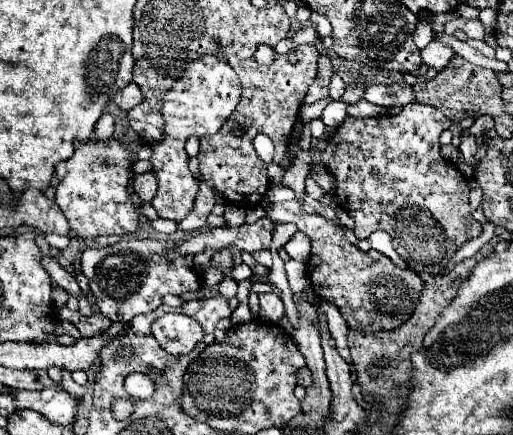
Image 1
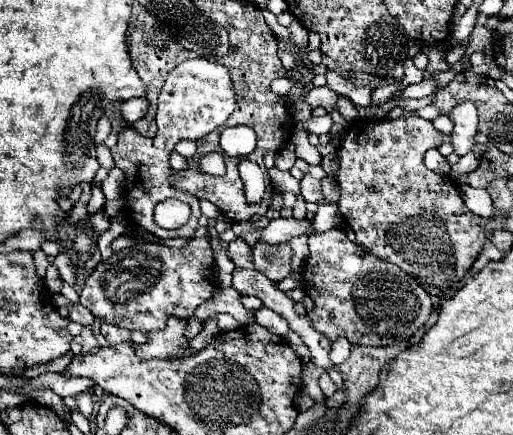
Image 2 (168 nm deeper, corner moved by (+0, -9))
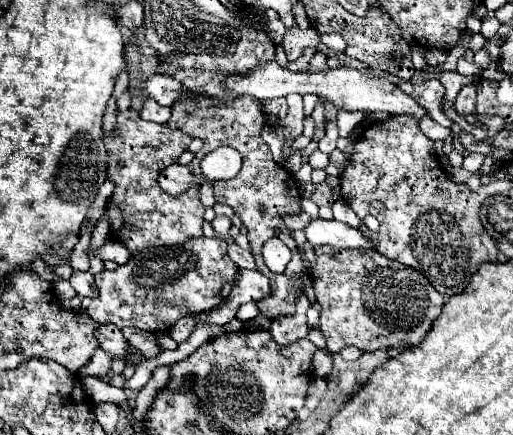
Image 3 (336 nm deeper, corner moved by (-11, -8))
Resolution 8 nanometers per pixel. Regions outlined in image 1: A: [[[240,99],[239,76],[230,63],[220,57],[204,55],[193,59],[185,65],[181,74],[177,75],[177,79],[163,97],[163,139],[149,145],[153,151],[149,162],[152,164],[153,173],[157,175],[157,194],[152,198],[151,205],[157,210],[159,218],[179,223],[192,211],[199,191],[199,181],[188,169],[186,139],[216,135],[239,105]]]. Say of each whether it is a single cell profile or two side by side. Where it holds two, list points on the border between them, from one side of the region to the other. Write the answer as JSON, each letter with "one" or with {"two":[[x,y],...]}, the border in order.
{"A":"one"}

